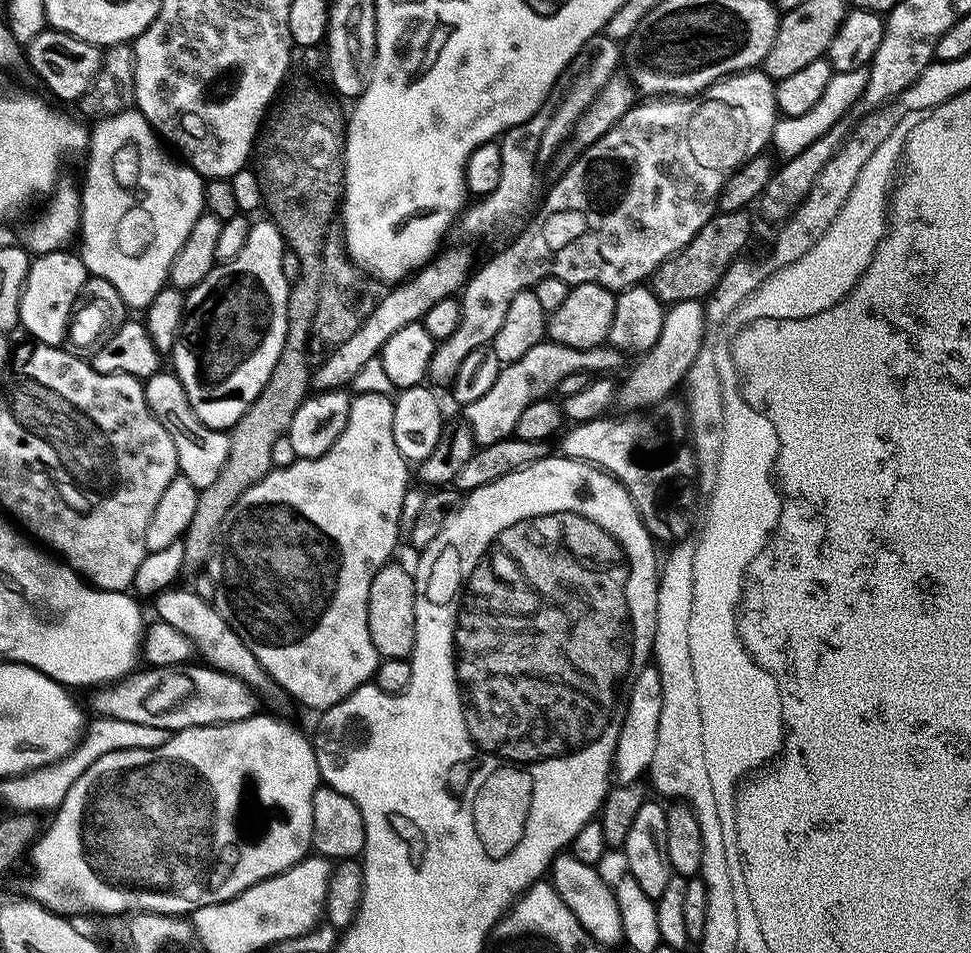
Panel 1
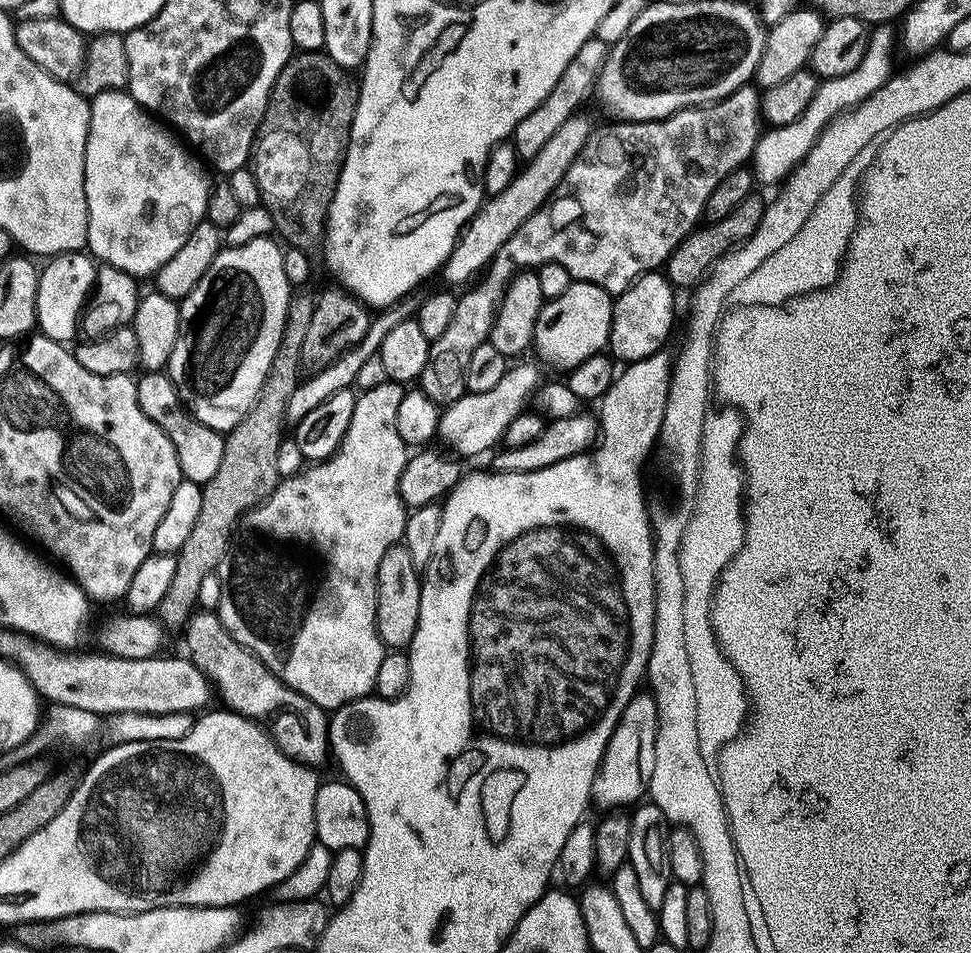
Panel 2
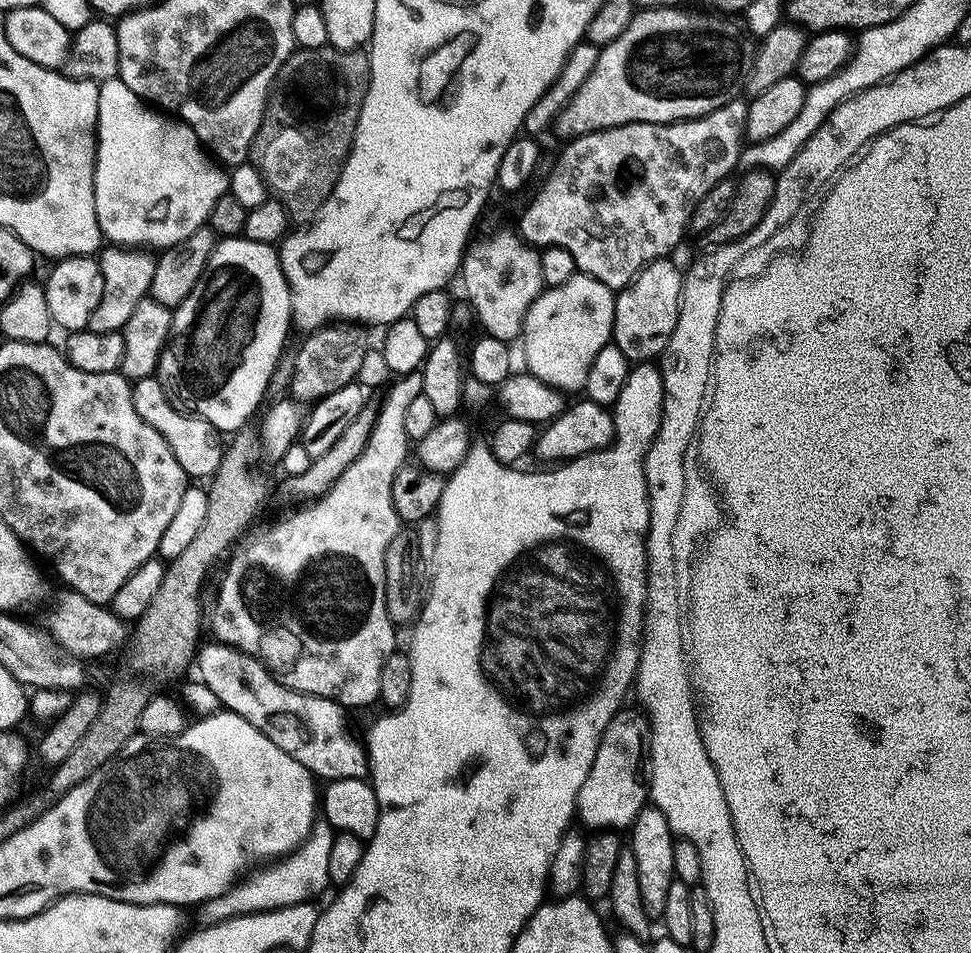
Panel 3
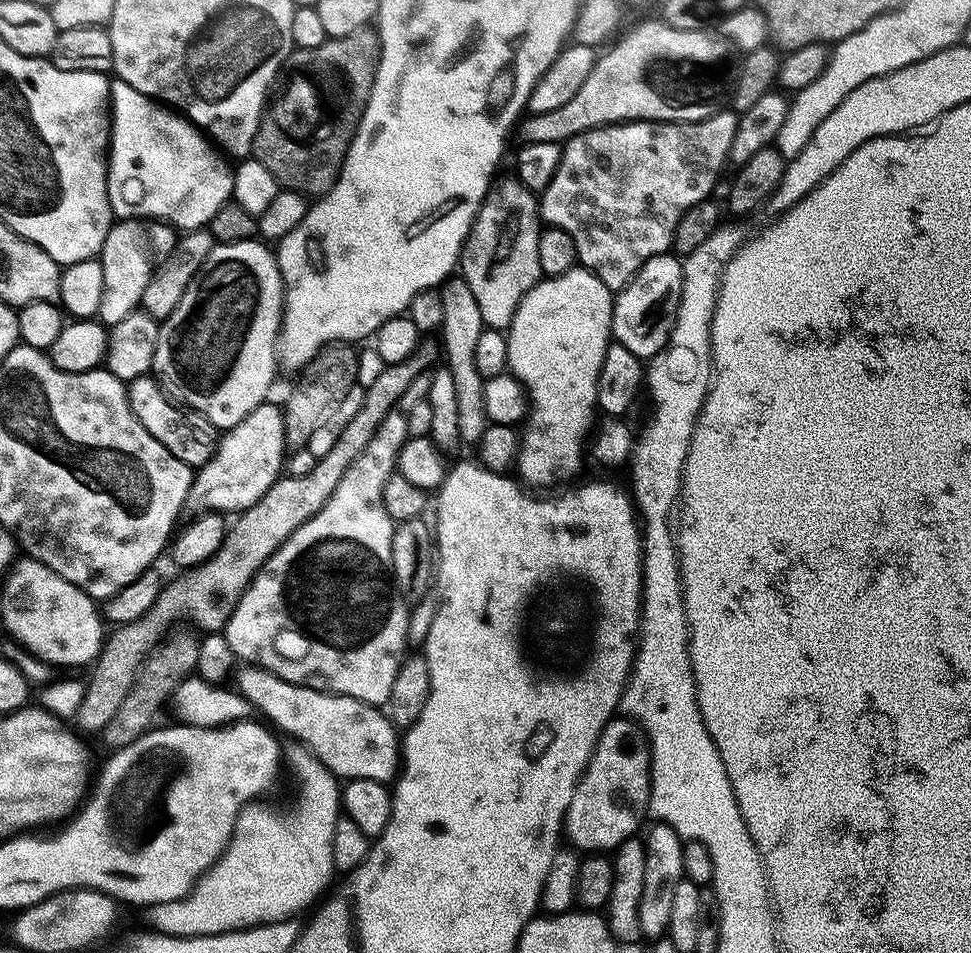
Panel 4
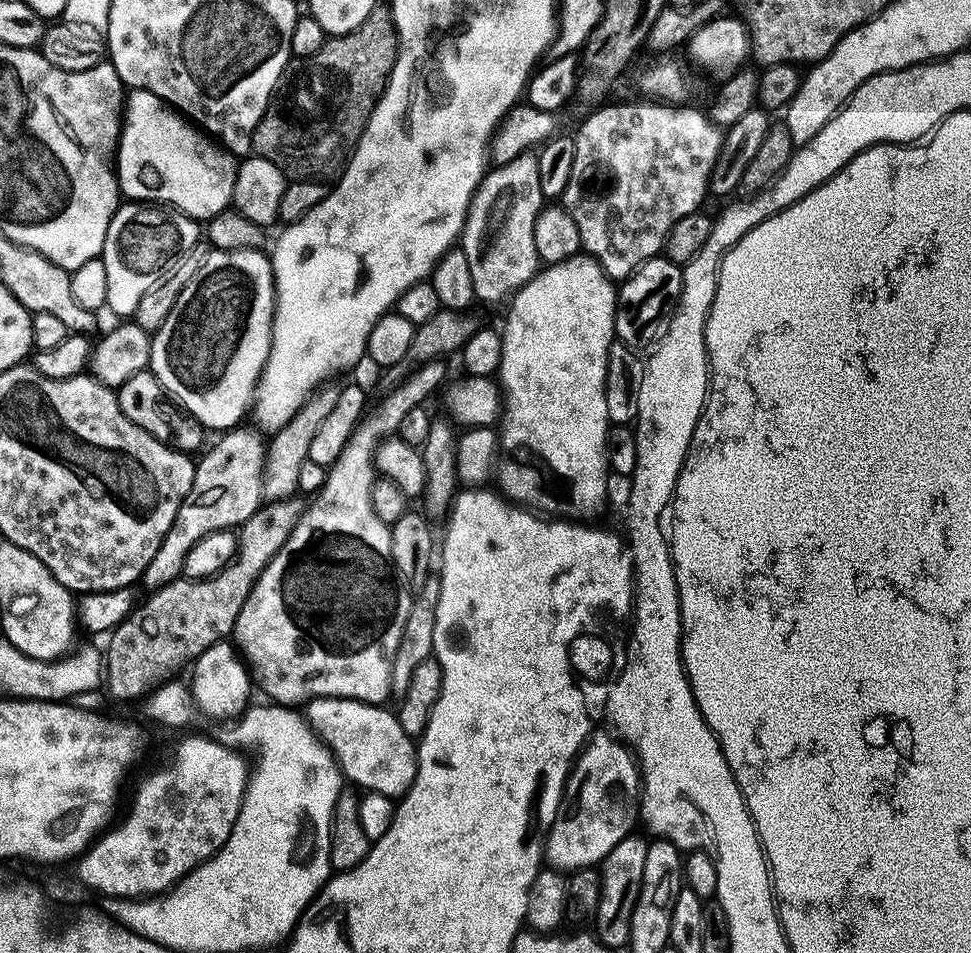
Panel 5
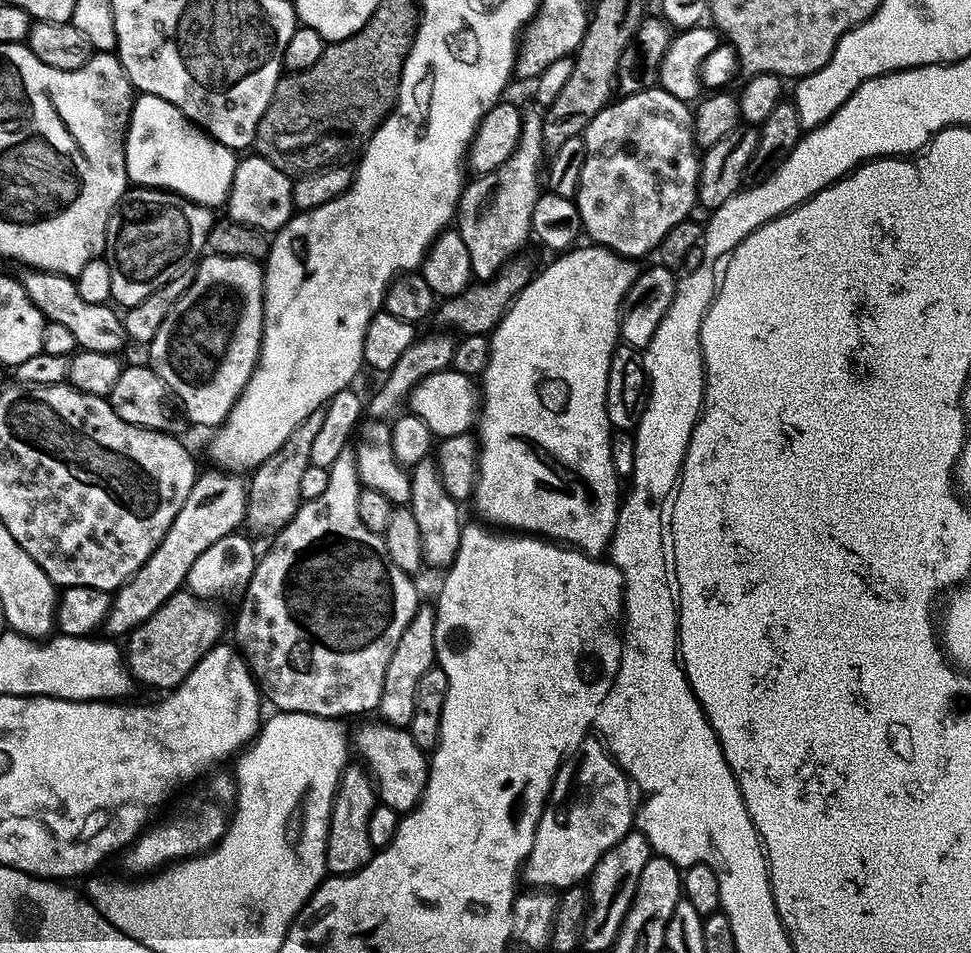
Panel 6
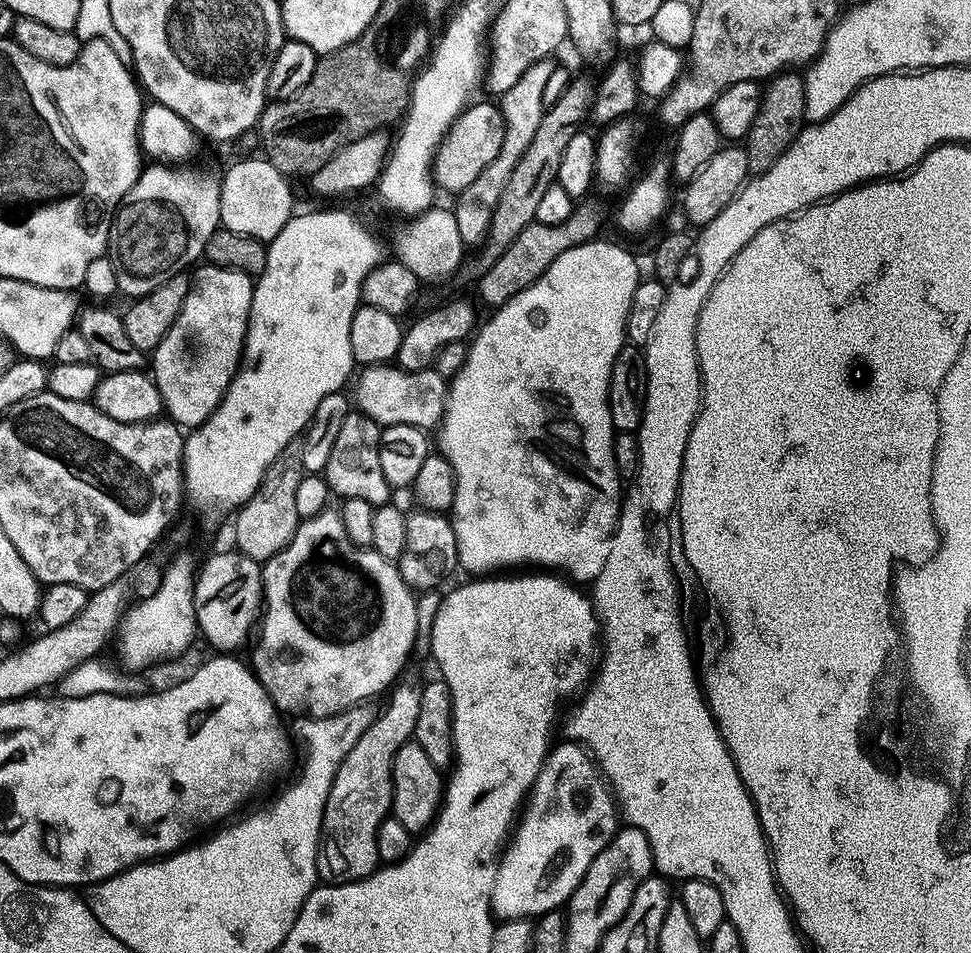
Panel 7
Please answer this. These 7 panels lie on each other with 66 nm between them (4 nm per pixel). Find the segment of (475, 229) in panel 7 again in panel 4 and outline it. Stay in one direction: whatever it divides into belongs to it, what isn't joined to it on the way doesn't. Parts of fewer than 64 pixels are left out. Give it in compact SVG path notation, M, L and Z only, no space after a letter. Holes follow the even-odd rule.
M519 179L502 180L484 199L462 253L462 277L482 310L485 329L498 332L512 327L518 306L544 276L542 262L538 262L542 221L537 193Z

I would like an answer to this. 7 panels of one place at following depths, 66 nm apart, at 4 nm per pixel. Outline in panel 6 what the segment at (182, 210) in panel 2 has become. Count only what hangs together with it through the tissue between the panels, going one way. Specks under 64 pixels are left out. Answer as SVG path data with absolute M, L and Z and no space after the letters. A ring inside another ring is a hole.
M145 95L133 103L126 166L129 181L135 187L172 192L204 208L219 210L227 205L237 163L237 153L213 140L203 128L197 128L178 106Z

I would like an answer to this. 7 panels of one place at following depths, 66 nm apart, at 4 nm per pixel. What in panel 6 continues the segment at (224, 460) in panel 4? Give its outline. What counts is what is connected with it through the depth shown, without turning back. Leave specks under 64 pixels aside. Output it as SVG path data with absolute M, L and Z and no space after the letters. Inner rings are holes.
M224 470L211 471L197 479L190 498L186 498L186 506L182 506L182 514L174 518L174 526L158 550L154 550L146 566L142 566L142 570L138 570L138 574L134 574L134 578L115 593L106 621L109 637L127 637L145 624L163 604L177 596L187 585L190 566L194 566L194 562L198 562L198 558L202 558L202 554L206 554L214 542L235 536L245 527L248 518L248 484L240 481L243 479L239 475Z

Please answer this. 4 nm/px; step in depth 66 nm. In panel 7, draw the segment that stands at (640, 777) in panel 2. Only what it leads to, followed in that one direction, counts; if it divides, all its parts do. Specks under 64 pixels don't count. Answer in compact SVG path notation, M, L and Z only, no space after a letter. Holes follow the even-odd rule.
M557 743L548 753L548 761L538 774L538 782L531 790L526 807L519 817L518 827L496 869L492 910L501 921L543 918L549 912L563 909L579 890L590 866L594 866L594 858L598 858L598 854L602 854L602 850L606 850L617 832L621 831L622 813L600 765L592 759L591 752L583 744L563 743Z

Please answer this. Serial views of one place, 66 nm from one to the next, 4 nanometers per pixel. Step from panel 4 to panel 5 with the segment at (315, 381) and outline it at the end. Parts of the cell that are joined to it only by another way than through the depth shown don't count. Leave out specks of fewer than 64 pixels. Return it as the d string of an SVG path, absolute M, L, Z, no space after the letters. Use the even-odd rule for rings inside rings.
M325 386L304 403L302 410L282 431L271 437L264 461L264 499L268 502L293 499L300 492L299 478L302 466L313 459L312 447L320 436L320 431L328 424L328 419L342 406L341 389L336 386Z

